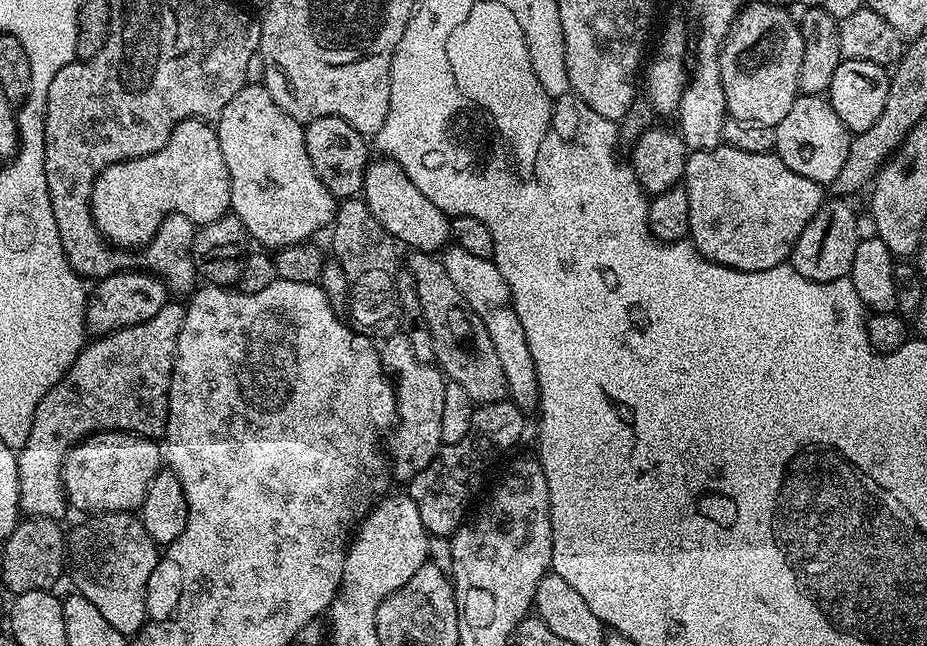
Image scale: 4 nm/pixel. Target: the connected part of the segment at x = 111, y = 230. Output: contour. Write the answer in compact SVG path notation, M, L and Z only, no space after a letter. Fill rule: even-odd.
M204 118L183 120L178 126L174 126L162 150L140 160L123 160L112 164L98 174L98 178L92 183L92 223L105 241L136 250L147 244L161 222L175 212L190 218L197 226L229 215L232 207L230 174L226 170L226 158L222 158L222 146L216 137L216 129L208 122Z

